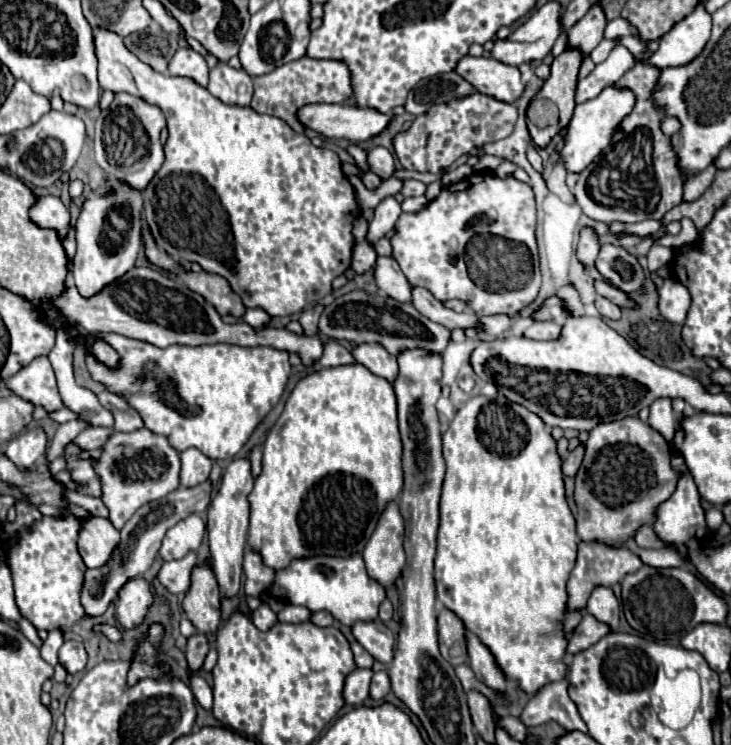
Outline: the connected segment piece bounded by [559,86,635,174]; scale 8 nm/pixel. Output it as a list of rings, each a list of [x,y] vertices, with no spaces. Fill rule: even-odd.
[[[613,86],[605,88],[597,98],[577,104],[575,114],[571,118],[571,122],[567,124],[567,132],[565,132],[565,142],[563,148],[559,152],[561,162],[565,164],[567,172],[575,172],[579,174],[583,168],[587,168],[593,158],[597,158],[601,154],[601,150],[611,142],[613,132],[617,130],[617,126],[621,124],[623,116],[627,116],[635,106],[635,96],[631,90],[617,90]]]

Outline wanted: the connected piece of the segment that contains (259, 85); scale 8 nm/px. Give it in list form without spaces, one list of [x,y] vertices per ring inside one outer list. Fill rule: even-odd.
[[[307,54],[299,60],[293,60],[291,64],[283,64],[275,70],[271,70],[267,76],[255,76],[253,78],[253,100],[251,108],[261,114],[271,114],[281,120],[285,120],[295,132],[303,134],[305,126],[299,122],[297,112],[305,104],[343,104],[351,100],[353,88],[351,88],[351,72],[343,60],[311,60]]]

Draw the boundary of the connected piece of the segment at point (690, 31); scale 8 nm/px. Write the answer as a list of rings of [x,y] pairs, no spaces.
[[[699,4],[687,18],[683,18],[675,28],[659,38],[657,52],[645,60],[657,68],[683,66],[695,60],[703,52],[711,34],[711,16],[705,12],[705,6]]]

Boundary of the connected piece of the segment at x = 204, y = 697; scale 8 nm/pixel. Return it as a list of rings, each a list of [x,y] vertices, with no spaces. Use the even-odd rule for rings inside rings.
[[[189,672],[189,686],[197,698],[197,703],[205,710],[211,710],[213,706],[213,690],[209,684],[195,672]]]

